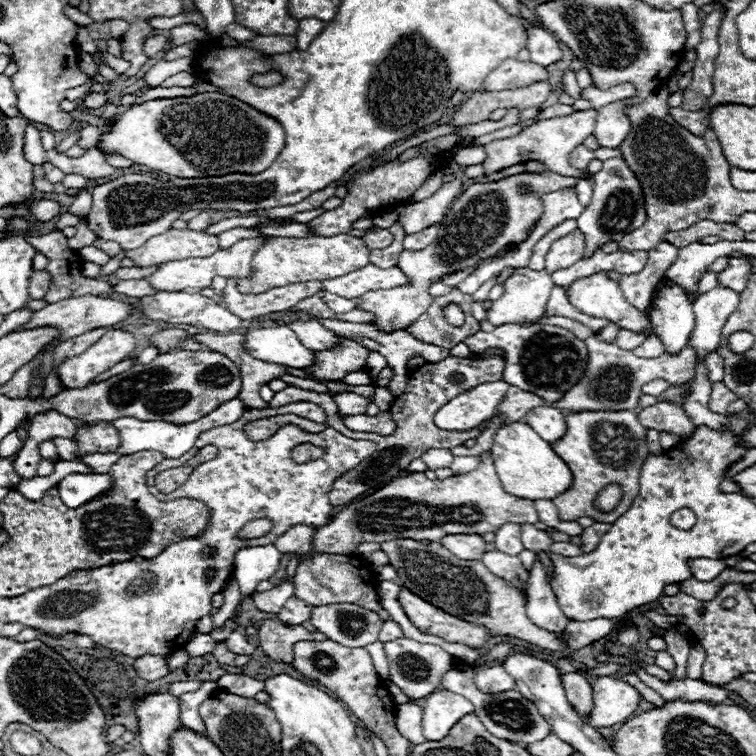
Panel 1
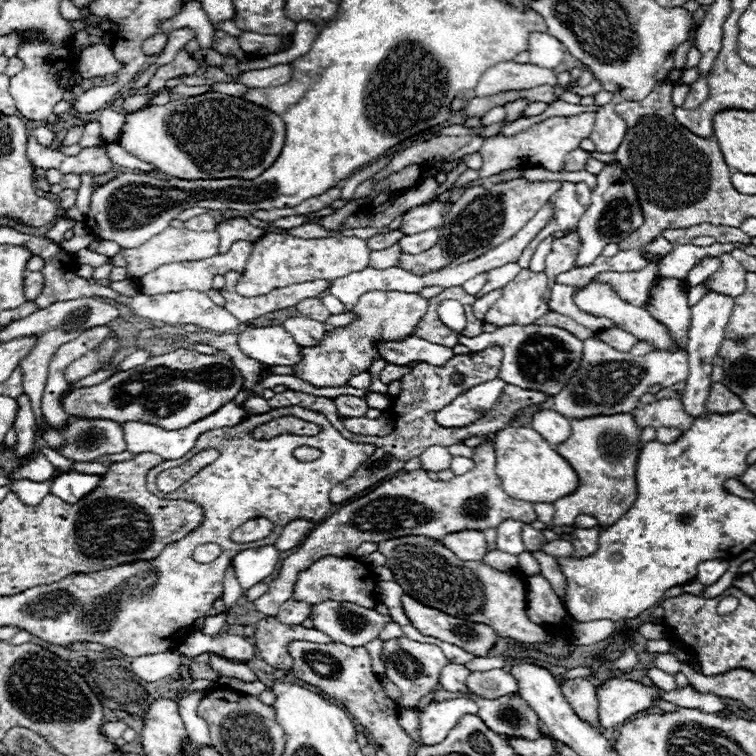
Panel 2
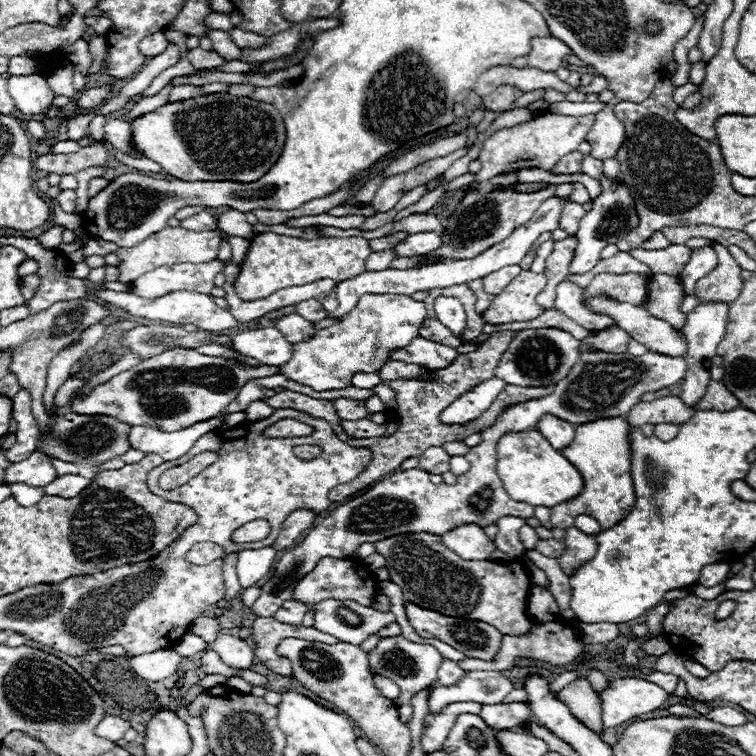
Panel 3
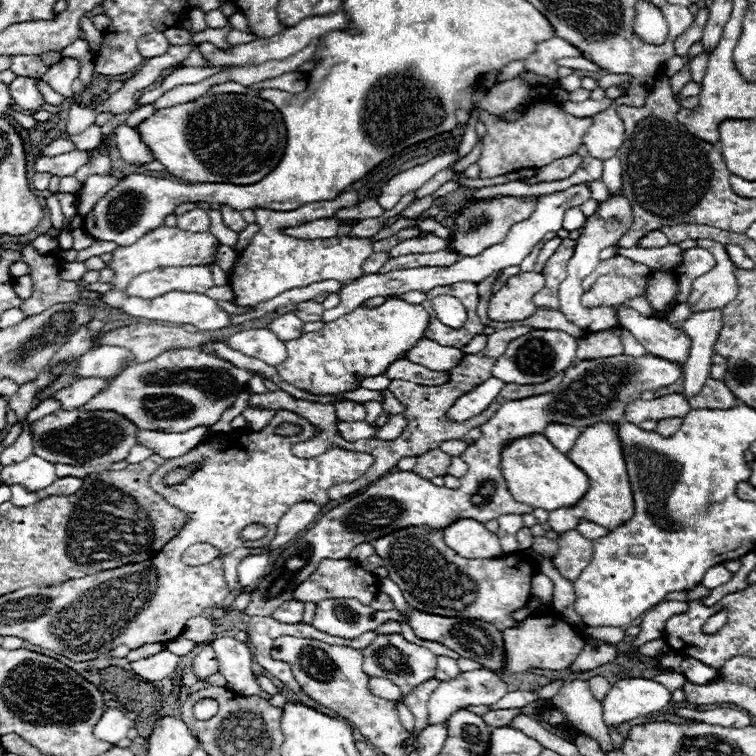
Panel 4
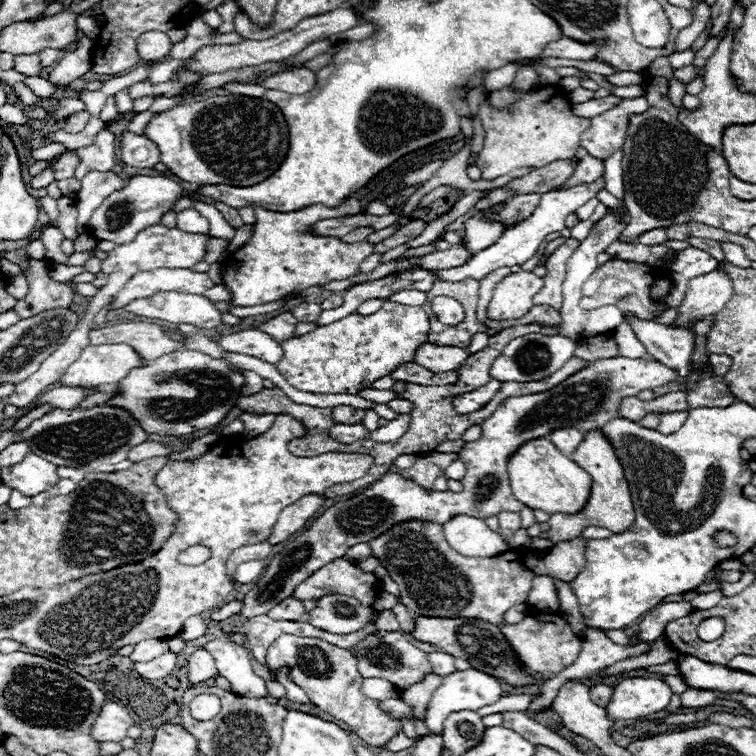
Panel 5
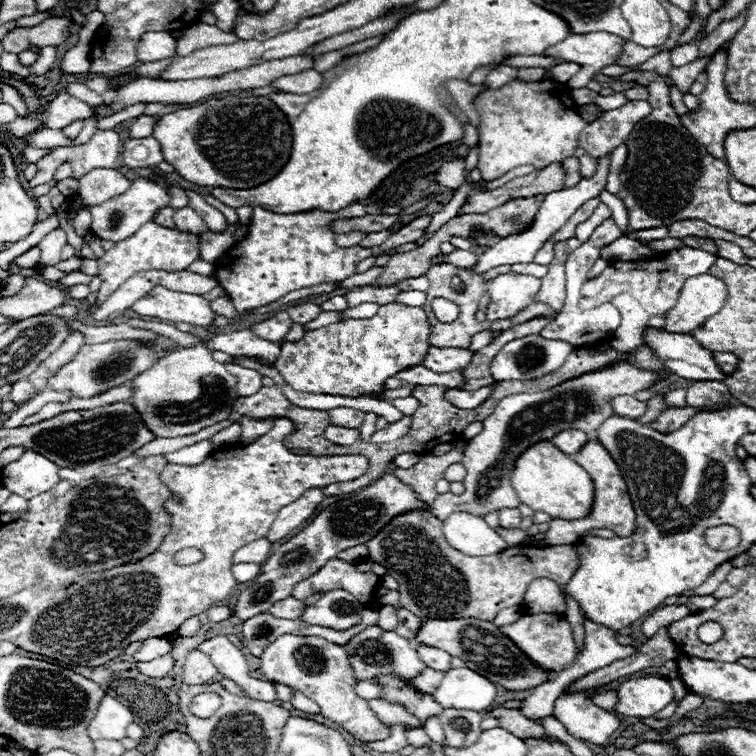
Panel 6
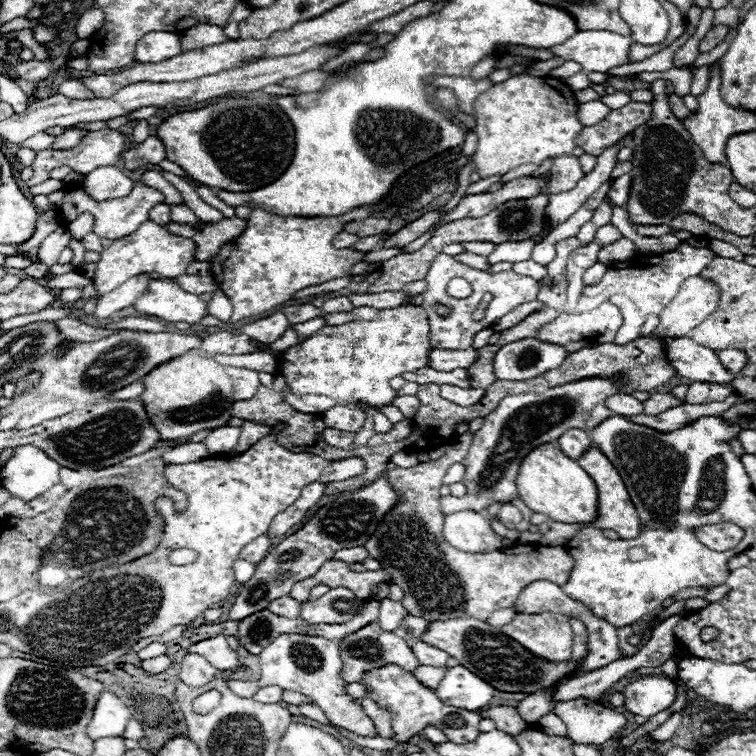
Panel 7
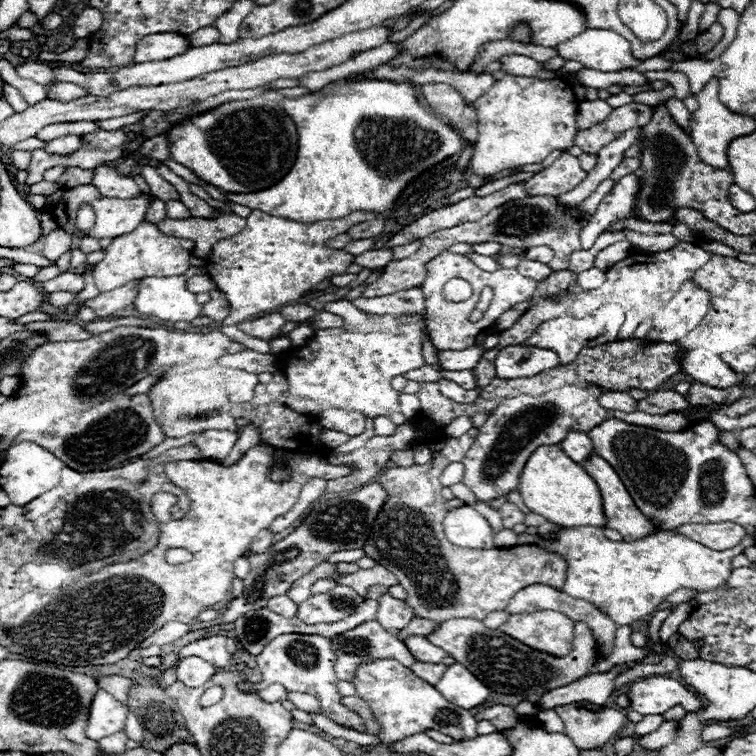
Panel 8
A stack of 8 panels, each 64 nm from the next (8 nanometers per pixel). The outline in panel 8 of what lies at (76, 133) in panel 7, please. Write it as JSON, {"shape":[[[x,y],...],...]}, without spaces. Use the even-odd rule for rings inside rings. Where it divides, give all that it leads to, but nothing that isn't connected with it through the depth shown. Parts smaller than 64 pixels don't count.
{"shape":[[[68,134],[68,136],[60,136],[56,140],[50,140],[46,144],[46,152],[56,152],[56,154],[68,154],[68,152],[76,152],[76,148],[80,148],[82,138],[76,134]]]}

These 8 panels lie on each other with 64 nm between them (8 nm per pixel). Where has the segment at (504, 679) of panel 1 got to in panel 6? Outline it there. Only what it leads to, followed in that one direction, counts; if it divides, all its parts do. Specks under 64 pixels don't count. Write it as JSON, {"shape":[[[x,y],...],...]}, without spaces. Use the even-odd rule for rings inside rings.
{"shape":[[[456,668],[444,674],[442,684],[434,692],[434,700],[442,708],[466,708],[482,712],[496,700],[498,686],[470,668]],[[432,716],[432,718],[426,720],[426,724],[424,724],[424,732],[430,736],[430,740],[434,740],[434,742],[438,742],[438,744],[444,742],[442,732],[440,732],[440,720],[438,720],[436,716]]]}

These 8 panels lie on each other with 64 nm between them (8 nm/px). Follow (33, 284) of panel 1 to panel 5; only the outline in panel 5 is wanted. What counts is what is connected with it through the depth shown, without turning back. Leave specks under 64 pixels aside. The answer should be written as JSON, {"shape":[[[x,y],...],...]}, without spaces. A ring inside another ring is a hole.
{"shape":[[[24,274],[20,276],[12,276],[8,282],[8,292],[12,292],[12,296],[16,298],[24,298],[28,294],[28,280]]]}

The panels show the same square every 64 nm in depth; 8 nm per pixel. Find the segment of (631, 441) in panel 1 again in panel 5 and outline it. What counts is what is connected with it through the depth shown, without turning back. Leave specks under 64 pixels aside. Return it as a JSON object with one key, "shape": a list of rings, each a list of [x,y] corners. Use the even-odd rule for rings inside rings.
{"shape":[[[596,428],[592,432],[586,432],[584,440],[574,450],[572,460],[576,460],[576,464],[580,464],[580,468],[584,468],[592,476],[592,490],[590,490],[590,498],[588,498],[586,506],[578,514],[552,514],[550,516],[550,520],[548,520],[550,536],[548,538],[554,544],[560,540],[570,540],[572,536],[580,536],[580,532],[586,526],[602,526],[612,532],[624,532],[634,522],[634,506],[632,506],[630,488],[624,478],[622,464],[616,456],[612,444],[608,444],[608,442],[610,440],[604,436],[604,432],[600,428]]]}

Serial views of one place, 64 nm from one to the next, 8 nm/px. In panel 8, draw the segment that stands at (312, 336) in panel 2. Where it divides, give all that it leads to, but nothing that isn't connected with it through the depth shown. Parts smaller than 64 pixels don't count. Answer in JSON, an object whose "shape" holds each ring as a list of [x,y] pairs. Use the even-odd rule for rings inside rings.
{"shape":[[[274,312],[274,314],[268,314],[264,318],[258,318],[258,320],[252,320],[252,322],[242,322],[238,328],[248,336],[270,342],[270,340],[278,338],[284,324],[286,324],[286,320],[278,312]]]}

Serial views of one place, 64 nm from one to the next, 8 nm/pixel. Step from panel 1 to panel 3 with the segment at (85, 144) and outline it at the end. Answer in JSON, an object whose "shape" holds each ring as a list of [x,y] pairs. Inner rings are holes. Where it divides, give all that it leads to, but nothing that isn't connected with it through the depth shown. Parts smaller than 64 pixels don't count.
{"shape":[[[97,115],[89,124],[89,128],[87,129],[87,136],[91,139],[101,142],[104,136],[103,127],[105,124],[105,118],[103,115]]]}

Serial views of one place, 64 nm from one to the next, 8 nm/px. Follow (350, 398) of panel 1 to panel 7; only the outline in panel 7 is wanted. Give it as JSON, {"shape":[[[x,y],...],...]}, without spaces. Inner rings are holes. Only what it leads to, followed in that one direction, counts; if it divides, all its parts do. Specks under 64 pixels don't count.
{"shape":[[[334,406],[326,410],[322,416],[324,416],[326,426],[330,428],[344,428],[348,432],[358,432],[364,424],[366,412],[358,408],[348,408],[348,406]]]}

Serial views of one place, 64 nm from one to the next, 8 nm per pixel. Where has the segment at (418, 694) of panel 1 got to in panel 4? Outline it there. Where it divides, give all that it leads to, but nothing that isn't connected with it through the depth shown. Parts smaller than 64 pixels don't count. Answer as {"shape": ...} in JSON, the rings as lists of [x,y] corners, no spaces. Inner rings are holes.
{"shape":[[[378,634],[378,638],[368,648],[364,648],[362,652],[364,652],[364,672],[368,676],[384,676],[384,678],[392,680],[396,686],[400,686],[402,706],[398,708],[398,716],[400,716],[400,722],[404,724],[404,728],[408,728],[408,732],[412,732],[414,716],[408,710],[408,706],[404,706],[404,698],[416,686],[434,678],[434,674],[436,674],[436,654],[432,654],[428,648],[422,648],[418,644],[404,640],[400,634]]]}

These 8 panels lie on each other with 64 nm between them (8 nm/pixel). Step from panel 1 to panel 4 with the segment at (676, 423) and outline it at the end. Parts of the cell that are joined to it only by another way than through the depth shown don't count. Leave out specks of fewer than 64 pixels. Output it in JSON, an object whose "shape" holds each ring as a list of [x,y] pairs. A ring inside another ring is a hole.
{"shape":[[[670,394],[656,400],[634,400],[632,404],[628,404],[624,420],[630,424],[640,424],[644,420],[660,422],[668,418],[686,418],[690,410],[692,408],[682,394]]]}

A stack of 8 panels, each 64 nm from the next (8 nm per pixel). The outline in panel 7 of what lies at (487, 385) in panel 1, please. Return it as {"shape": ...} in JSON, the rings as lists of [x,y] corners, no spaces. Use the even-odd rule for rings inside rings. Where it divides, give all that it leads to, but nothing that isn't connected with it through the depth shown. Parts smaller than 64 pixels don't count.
{"shape":[[[440,386],[440,392],[442,392],[442,398],[446,398],[446,400],[458,404],[458,406],[474,406],[486,394],[484,388],[468,388],[468,390],[464,390],[464,388],[456,388],[456,386]]]}

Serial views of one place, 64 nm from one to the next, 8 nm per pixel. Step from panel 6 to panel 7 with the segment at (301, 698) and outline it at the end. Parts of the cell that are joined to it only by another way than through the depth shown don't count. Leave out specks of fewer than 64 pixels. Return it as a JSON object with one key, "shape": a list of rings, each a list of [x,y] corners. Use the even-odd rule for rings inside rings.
{"shape":[[[300,704],[298,708],[300,708],[300,712],[302,712],[304,716],[308,716],[308,718],[312,718],[312,720],[318,720],[318,722],[322,722],[322,724],[330,724],[328,718],[320,712],[320,708],[318,708],[316,704]]]}

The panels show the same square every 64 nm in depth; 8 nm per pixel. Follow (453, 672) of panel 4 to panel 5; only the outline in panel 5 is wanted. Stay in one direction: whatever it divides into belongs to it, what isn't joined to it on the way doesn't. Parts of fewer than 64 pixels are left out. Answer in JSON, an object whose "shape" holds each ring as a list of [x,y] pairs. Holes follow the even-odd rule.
{"shape":[[[430,652],[430,664],[432,664],[432,670],[434,674],[438,676],[448,676],[452,672],[456,672],[456,666],[454,666],[454,656],[446,654],[446,652]]]}

